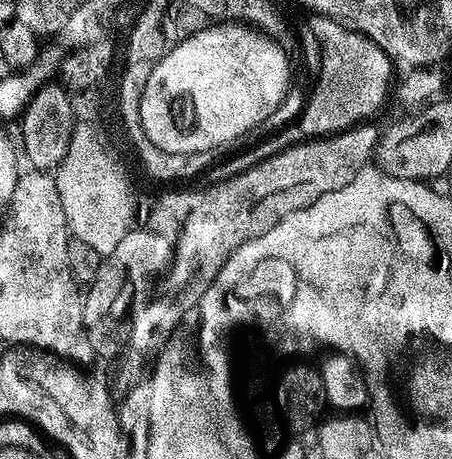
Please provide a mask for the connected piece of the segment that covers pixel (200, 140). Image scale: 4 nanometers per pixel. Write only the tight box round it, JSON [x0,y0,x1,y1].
[140,23,290,155]

